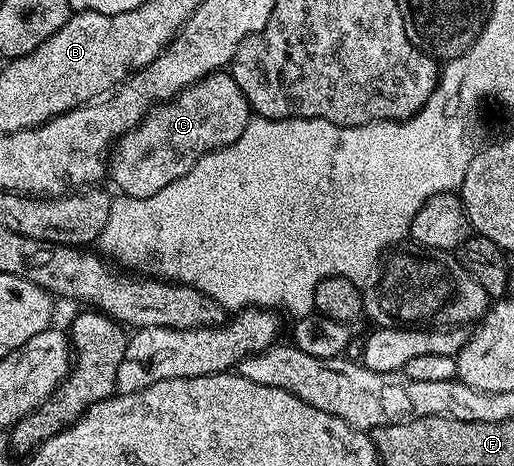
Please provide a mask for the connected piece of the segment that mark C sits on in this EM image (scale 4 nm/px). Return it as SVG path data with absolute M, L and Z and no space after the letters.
M230 70L206 75L174 99L156 103L132 131L121 136L109 155L109 179L124 195L134 199L153 197L153 193L189 173L202 155L237 141L252 115L245 93L241 93L241 85L237 85Z

